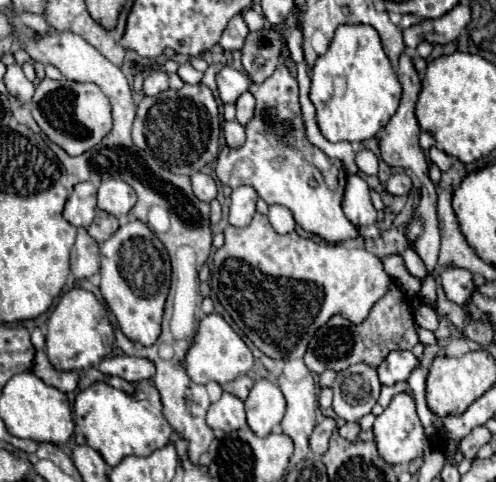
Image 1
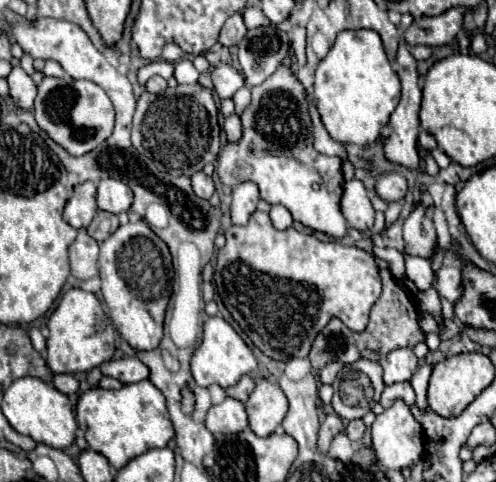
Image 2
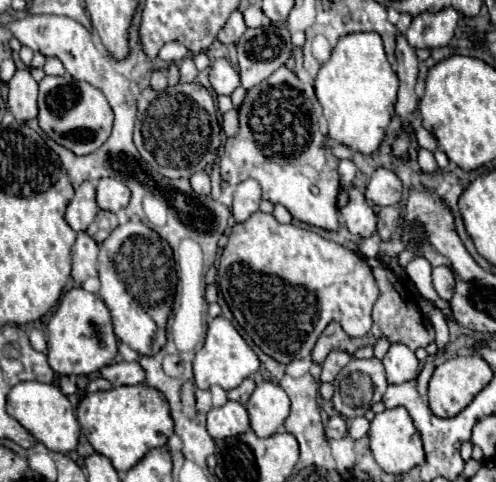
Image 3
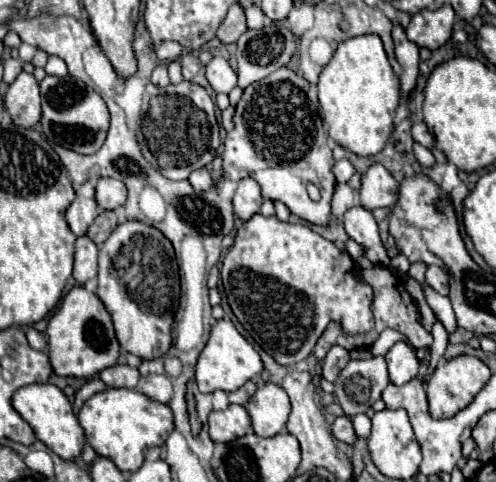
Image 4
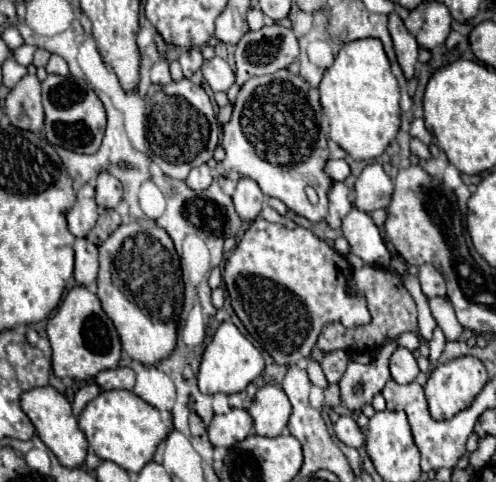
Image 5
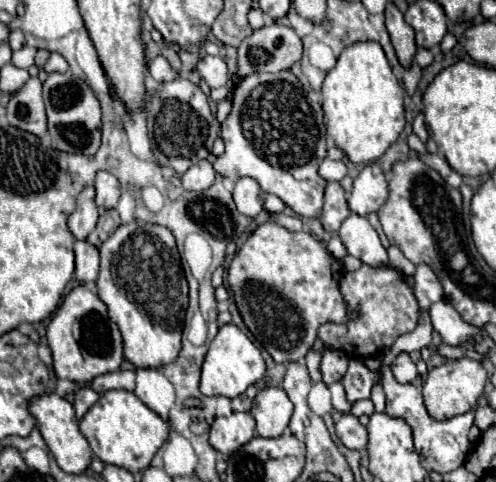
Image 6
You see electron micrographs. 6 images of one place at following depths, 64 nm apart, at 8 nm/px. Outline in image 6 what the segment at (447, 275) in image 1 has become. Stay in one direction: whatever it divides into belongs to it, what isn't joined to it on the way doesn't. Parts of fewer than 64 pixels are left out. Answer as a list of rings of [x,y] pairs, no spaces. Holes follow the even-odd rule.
[[[418,264],[412,278],[414,278],[412,292],[414,292],[414,298],[418,300],[420,310],[428,312],[430,306],[432,306],[436,300],[442,300],[442,298],[444,298],[442,284],[438,282],[436,274],[432,272],[432,268],[430,268],[428,264]]]

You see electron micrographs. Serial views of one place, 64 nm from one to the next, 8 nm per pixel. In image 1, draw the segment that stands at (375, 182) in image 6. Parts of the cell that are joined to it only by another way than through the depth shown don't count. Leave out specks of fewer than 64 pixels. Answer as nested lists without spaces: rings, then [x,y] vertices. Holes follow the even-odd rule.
[[[398,172],[398,174],[392,174],[386,184],[384,184],[384,190],[390,192],[392,196],[404,196],[408,194],[412,188],[412,180],[406,172]]]

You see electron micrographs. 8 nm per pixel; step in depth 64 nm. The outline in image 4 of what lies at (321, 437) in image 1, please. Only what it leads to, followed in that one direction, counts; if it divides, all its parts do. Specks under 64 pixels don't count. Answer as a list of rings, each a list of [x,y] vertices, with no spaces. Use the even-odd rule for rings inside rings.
[[[338,416],[334,420],[334,424],[330,426],[330,430],[332,430],[334,438],[338,438],[338,440],[342,440],[346,444],[354,444],[358,440],[358,436],[354,432],[354,426],[352,426],[352,420],[348,416]]]

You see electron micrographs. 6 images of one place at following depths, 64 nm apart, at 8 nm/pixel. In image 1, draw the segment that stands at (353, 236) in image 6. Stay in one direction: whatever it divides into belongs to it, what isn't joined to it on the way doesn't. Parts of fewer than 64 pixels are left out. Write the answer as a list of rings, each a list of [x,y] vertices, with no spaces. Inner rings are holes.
[[[358,174],[348,176],[346,192],[344,192],[344,200],[342,200],[342,210],[344,210],[346,218],[358,228],[370,226],[376,222],[376,210],[370,200],[368,184]]]

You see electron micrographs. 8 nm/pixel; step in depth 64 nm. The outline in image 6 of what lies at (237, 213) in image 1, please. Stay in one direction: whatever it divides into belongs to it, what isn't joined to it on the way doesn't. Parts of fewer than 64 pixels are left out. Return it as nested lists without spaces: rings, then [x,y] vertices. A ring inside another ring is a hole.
[[[240,178],[234,186],[234,202],[238,206],[238,210],[244,214],[244,216],[258,216],[260,210],[264,208],[264,198],[266,194],[262,192],[260,184],[252,178]]]

